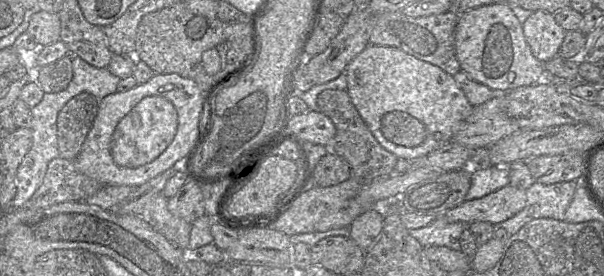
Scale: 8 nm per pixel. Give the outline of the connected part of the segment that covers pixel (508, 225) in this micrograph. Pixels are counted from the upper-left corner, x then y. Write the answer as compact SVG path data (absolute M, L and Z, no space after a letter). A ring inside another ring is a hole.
M566 181L554 184L543 184L534 182L526 189L526 205L515 216L494 224L494 230L497 228L505 229L509 237L517 233L526 223L538 218L551 218L556 220L565 220L565 212L568 209L576 190L576 181Z

